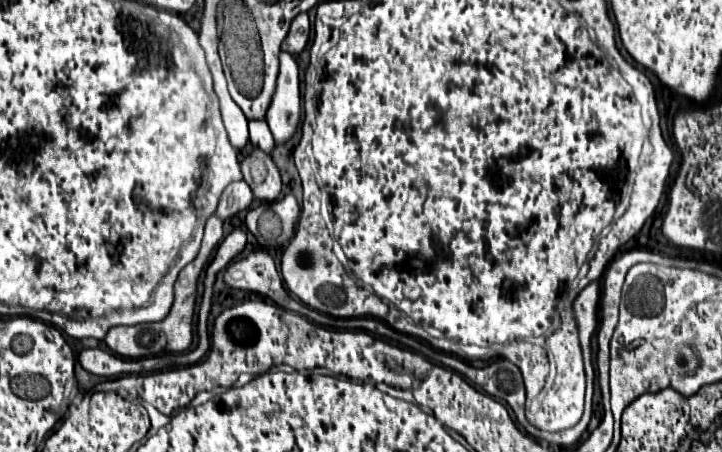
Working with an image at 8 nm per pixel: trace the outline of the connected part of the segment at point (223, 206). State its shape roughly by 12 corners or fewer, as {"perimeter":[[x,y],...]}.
{"perimeter":[[245,182],[225,188],[215,214],[221,220],[247,210],[253,202]]}

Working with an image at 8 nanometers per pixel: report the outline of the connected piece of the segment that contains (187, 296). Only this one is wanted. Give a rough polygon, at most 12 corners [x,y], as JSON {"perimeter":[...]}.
{"perimeter":[[207,220],[199,256],[175,282],[165,320],[115,326],[105,344],[125,358],[185,352],[193,342],[197,280],[223,238]]}

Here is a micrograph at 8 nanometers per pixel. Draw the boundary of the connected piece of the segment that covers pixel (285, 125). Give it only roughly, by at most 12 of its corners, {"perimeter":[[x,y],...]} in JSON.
{"perimeter":[[281,52],[279,84],[267,110],[275,144],[301,120],[299,68]]}

